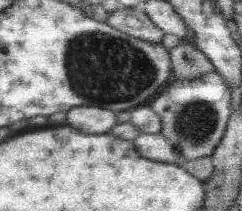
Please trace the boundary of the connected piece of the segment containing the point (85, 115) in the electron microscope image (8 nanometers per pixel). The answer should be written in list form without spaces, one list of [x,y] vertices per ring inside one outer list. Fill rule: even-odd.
[[[81,106],[67,112],[64,124],[83,134],[107,134],[117,124],[117,117],[112,110]]]

